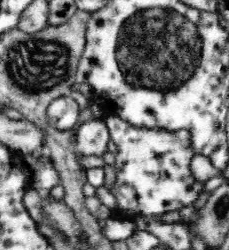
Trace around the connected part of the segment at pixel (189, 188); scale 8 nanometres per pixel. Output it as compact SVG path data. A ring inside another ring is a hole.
M118 116L105 117L105 122L110 132L110 138L116 146L115 162L112 164L115 171L115 181L108 188L110 194L114 196L114 202L116 202L116 207L113 210L117 211L115 216L126 217L126 220L132 222L137 217L144 217L147 224L151 224L153 221L166 223L162 220L165 214L188 207L198 199L198 196L204 191L206 181L194 178L192 170L190 170L191 159L199 153L195 153L193 150L191 133L187 129L168 131L161 127L152 127L152 129L135 127Z

